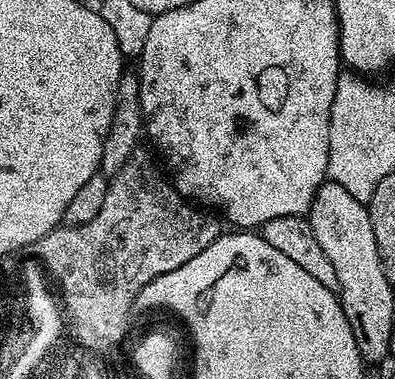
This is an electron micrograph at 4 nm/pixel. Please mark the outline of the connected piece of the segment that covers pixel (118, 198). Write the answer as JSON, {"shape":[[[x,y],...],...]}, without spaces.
{"shape":[[[142,155],[131,156],[129,162],[115,176],[109,177],[107,194],[96,218],[83,225],[53,228],[48,234],[44,234],[44,238],[32,242],[28,249],[29,255],[44,267],[49,279],[54,284],[58,283],[56,292],[60,297],[65,319],[76,324],[76,334],[85,349],[99,345],[117,349],[117,342],[102,340],[104,330],[128,330],[130,307],[135,307],[140,290],[144,290],[148,282],[184,266],[184,262],[188,262],[188,258],[196,258],[200,250],[208,250],[208,246],[212,246],[212,242],[220,234],[219,217],[181,196],[169,179],[161,171],[158,173],[150,165],[149,158]]]}

